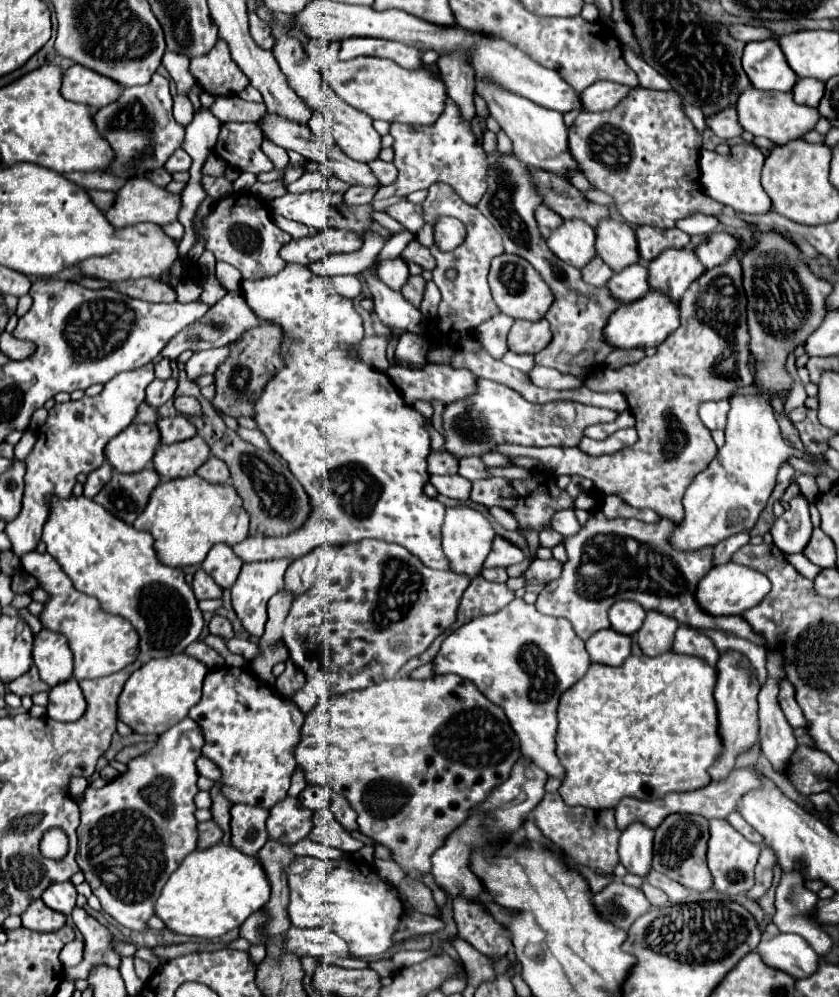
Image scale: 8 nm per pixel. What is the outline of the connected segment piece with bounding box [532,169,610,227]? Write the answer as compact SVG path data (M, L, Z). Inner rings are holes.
M532 169L532 177L536 181L538 193L544 197L544 203L564 219L582 219L590 227L598 227L602 219L610 217L606 205L588 201L568 181L560 181L560 177L552 177L552 173L542 173L540 169Z

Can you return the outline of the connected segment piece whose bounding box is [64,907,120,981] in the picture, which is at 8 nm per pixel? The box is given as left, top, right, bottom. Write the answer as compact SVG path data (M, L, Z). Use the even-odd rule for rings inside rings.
M74 907L72 919L74 919L74 925L78 927L78 931L86 939L86 949L84 949L84 961L80 965L68 967L64 971L66 979L72 979L72 981L86 979L90 973L90 967L98 965L98 963L106 963L110 967L120 967L120 955L110 945L110 931L104 925L100 925L92 915L88 915L82 907Z

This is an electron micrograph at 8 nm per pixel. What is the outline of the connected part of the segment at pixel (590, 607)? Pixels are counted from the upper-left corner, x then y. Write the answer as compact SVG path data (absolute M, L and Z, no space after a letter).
M590 513L586 525L582 525L580 533L564 539L564 547L568 551L568 561L564 563L562 569L562 577L548 583L542 593L538 595L536 607L540 609L540 613L544 615L552 615L552 617L564 617L572 623L576 635L582 641L588 641L588 637L600 629L608 629L610 621L608 621L608 609L620 601L620 599L632 599L638 601L646 611L648 609L656 609L660 613L668 613L670 617L676 617L680 623L692 625L694 629L706 629L706 631L722 631L726 635L734 635L746 641L752 641L758 647L766 647L768 641L762 633L756 633L752 629L752 625L740 617L740 615L710 615L706 611L702 611L702 607L696 601L696 587L698 581L712 569L712 553L714 549L706 547L706 549L698 549L698 551L678 551L670 545L670 535L672 531L678 527L678 523L674 523L672 519L662 517L656 523L642 523L638 519L608 519L603 513L594 515Z

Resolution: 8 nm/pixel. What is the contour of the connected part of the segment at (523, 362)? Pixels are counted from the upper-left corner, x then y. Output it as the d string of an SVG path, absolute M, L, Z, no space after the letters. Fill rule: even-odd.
M510 351L504 353L502 361L504 361L506 365L522 371L522 373L530 373L530 371L534 369L534 365L536 365L536 363L534 363L534 355L518 355L518 353L510 353Z

